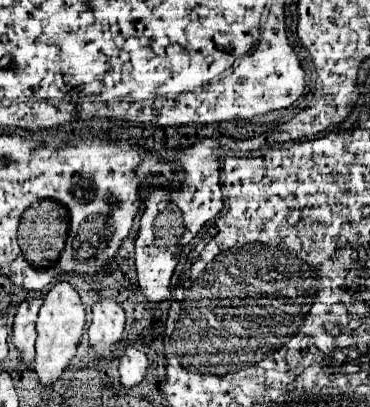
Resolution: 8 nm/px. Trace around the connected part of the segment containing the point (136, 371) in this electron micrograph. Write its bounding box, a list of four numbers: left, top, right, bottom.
[120,344,148,388]

